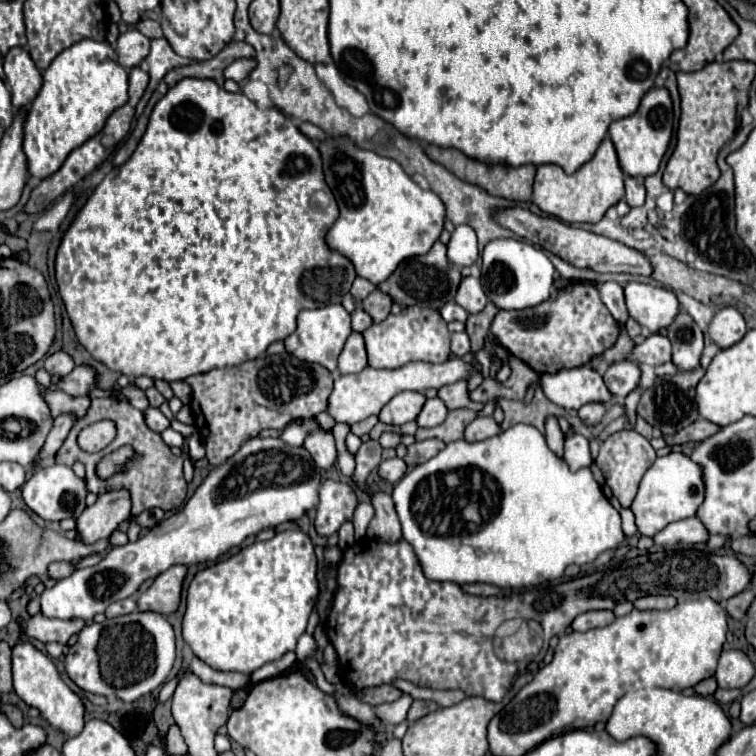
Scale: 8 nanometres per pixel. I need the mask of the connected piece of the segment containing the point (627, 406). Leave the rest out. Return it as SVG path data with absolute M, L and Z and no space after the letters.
M636 387L624 401L624 415L628 417L628 423L630 425L636 425L636 405L640 401L640 395L642 395L642 387Z

